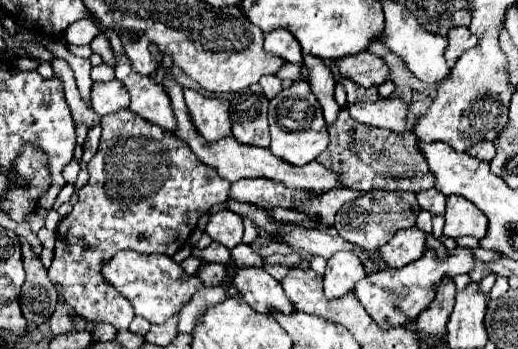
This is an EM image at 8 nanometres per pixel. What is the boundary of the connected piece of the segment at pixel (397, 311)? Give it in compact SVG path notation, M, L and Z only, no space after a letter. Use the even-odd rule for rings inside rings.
M458 248L454 252L448 252L448 258L444 262L438 262L434 252L426 252L420 260L410 262L402 268L386 268L386 270L374 272L374 274L366 274L366 278L362 278L362 282L358 282L354 292L360 298L366 312L382 328L404 326L408 320L418 318L418 314L432 302L434 292L436 292L434 288L440 284L442 274L450 274L452 278L456 274L466 274L472 270L472 262L474 262L474 256L472 256L470 248Z

